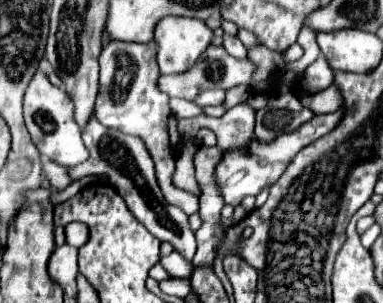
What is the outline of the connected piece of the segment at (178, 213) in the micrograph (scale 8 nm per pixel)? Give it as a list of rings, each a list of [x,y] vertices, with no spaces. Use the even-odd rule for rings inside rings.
[[[94,114],[90,118],[90,122],[86,124],[86,128],[82,130],[82,136],[84,136],[84,144],[90,148],[90,158],[84,164],[68,170],[70,176],[74,180],[80,180],[82,176],[90,176],[90,174],[110,178],[112,186],[124,198],[130,212],[160,242],[170,242],[174,246],[174,250],[180,252],[182,258],[186,258],[190,262],[196,252],[196,238],[188,226],[188,216],[180,208],[174,208],[164,200],[164,196],[158,188],[156,176],[154,176],[152,156],[150,156],[148,148],[142,144],[142,140],[138,140],[138,136],[118,132],[116,128],[106,128],[106,126],[98,124],[98,120],[94,120]]]

